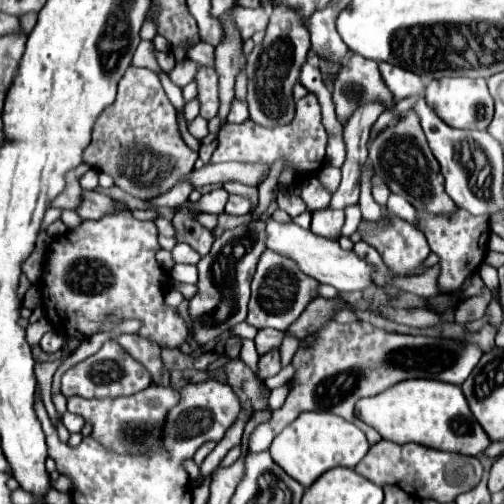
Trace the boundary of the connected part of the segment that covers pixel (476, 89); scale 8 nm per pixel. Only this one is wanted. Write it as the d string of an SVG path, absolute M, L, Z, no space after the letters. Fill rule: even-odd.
M454 77L454 79L442 79L442 81L430 81L426 87L426 103L438 117L456 129L480 129L484 131L494 113L494 101L488 93L486 79L466 79L466 77Z

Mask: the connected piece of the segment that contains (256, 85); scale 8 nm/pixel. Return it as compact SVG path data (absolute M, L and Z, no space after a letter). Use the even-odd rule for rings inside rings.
M274 7L266 29L266 37L246 57L248 109L250 109L250 119L254 123L264 127L276 127L278 123L286 125L292 121L296 113L296 101L292 89L298 83L300 69L306 63L308 49L310 49L310 33L302 25L300 17L292 9Z

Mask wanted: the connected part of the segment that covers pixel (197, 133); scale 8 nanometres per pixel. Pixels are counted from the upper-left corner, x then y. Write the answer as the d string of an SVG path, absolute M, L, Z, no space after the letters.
M196 117L194 121L190 121L188 123L188 131L194 135L194 137L198 137L198 139L202 139L202 137L206 137L208 135L208 121L204 119L204 117Z

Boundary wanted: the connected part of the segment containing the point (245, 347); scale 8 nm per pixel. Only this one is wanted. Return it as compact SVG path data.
M232 333L232 337L240 339L240 359L254 371L258 373L258 353L256 353L256 347L254 347L254 341L252 339L244 339L244 337L238 337Z

